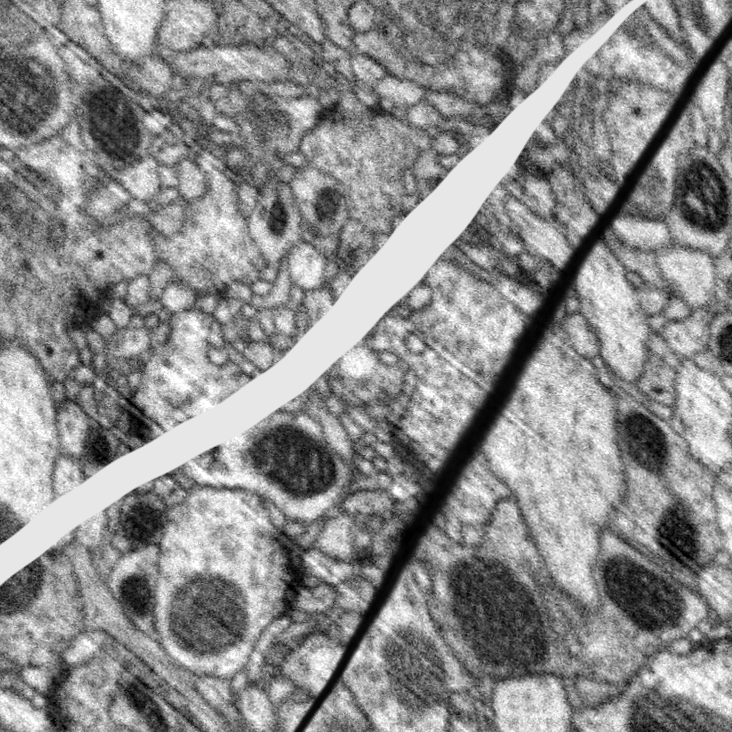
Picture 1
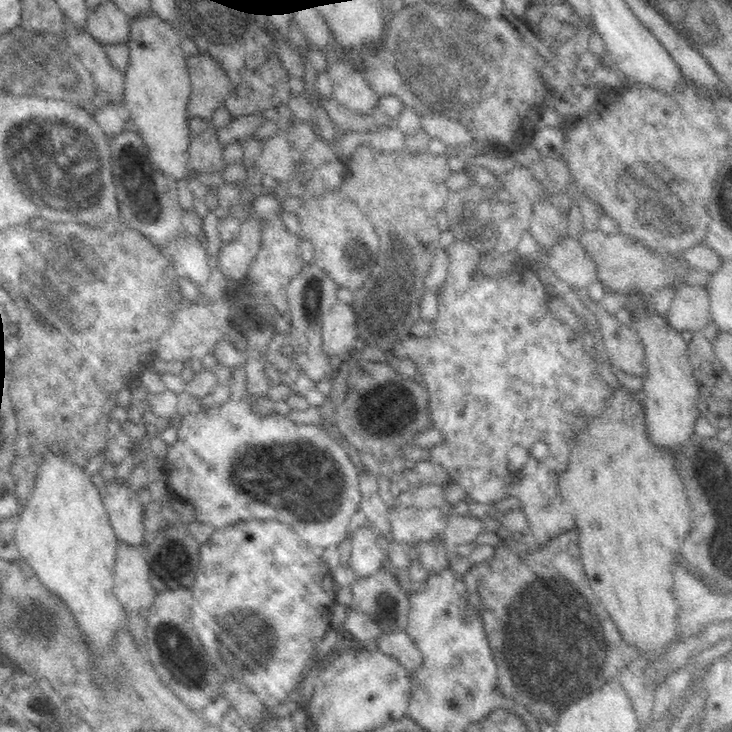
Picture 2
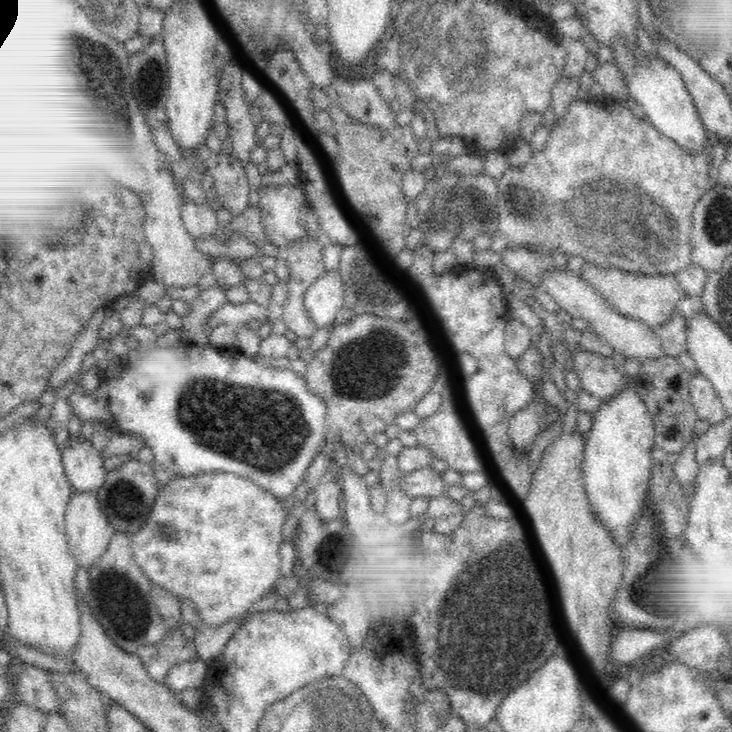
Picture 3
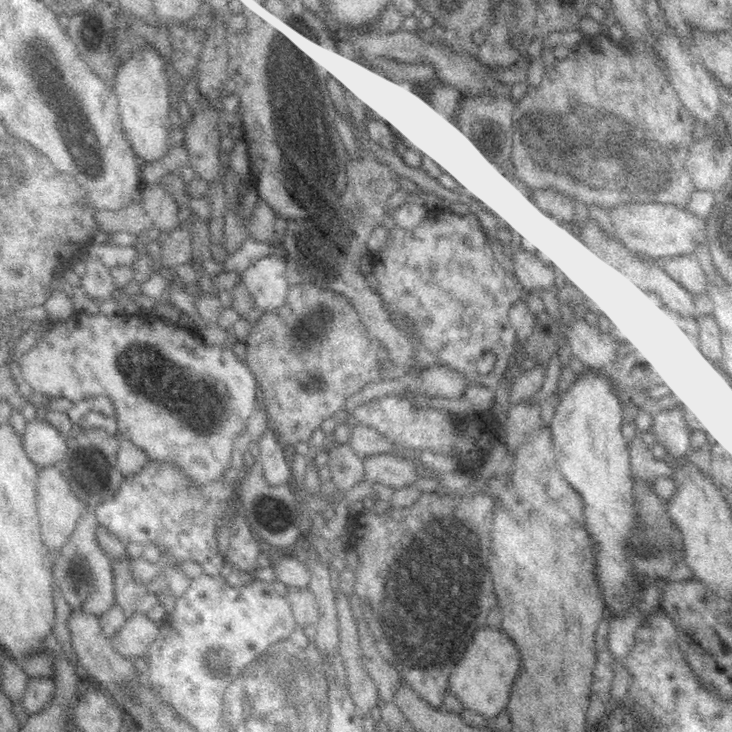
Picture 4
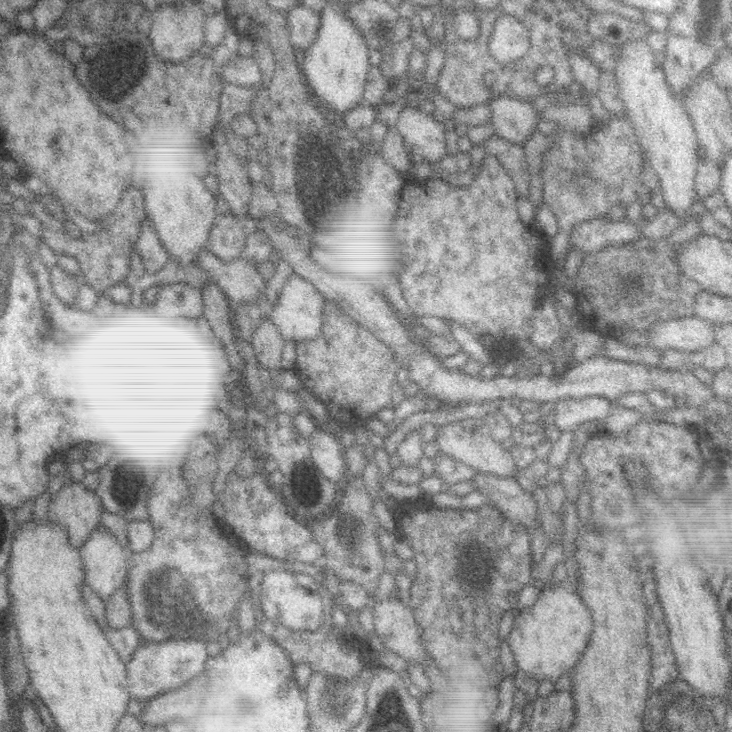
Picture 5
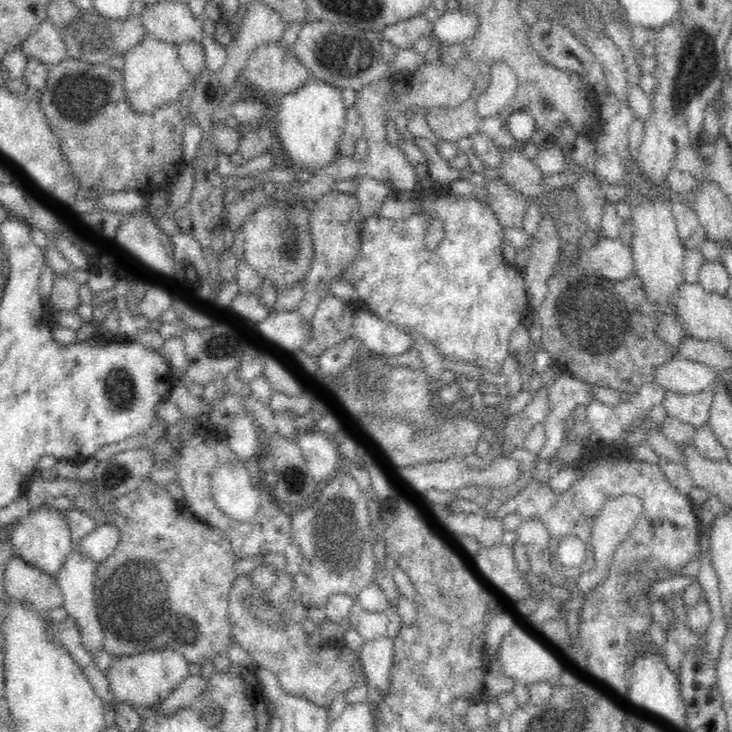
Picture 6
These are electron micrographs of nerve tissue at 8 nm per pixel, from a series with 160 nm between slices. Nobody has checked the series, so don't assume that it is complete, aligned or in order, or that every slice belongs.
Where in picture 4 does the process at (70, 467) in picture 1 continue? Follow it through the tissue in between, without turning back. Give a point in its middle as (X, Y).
(59, 509)

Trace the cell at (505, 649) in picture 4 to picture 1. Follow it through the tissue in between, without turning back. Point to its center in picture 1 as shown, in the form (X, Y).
(531, 713)

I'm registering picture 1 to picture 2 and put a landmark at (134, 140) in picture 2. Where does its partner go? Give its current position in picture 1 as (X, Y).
(108, 70)

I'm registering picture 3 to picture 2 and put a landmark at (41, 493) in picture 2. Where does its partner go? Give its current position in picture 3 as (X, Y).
(1, 415)

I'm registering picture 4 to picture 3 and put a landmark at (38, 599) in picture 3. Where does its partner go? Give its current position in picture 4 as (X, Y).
(2, 564)

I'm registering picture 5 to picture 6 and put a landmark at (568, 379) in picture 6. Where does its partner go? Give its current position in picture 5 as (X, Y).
(597, 335)

